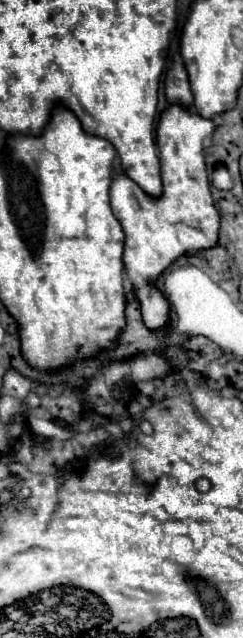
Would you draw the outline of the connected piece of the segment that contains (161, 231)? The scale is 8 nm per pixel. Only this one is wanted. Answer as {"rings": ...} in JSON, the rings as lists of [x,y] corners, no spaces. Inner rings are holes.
{"rings":[[[179,105],[169,107],[157,125],[163,195],[157,199],[145,195],[141,187],[125,175],[115,177],[111,185],[111,207],[125,231],[123,265],[133,285],[135,299],[141,305],[143,323],[151,331],[165,331],[171,321],[169,301],[155,285],[157,277],[183,255],[195,255],[203,249],[217,247],[219,241],[221,217],[213,205],[203,159],[203,141],[213,131],[213,121],[185,111]]]}

